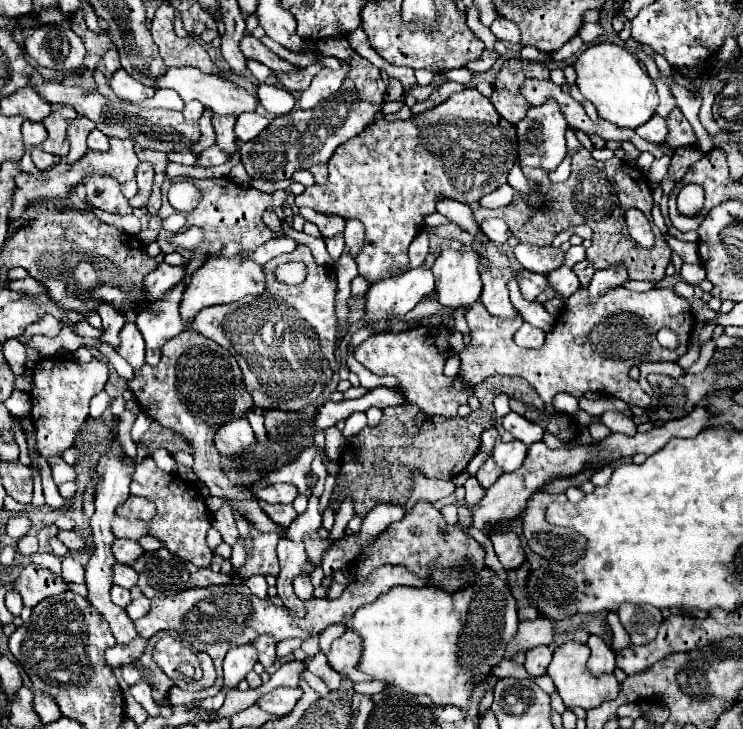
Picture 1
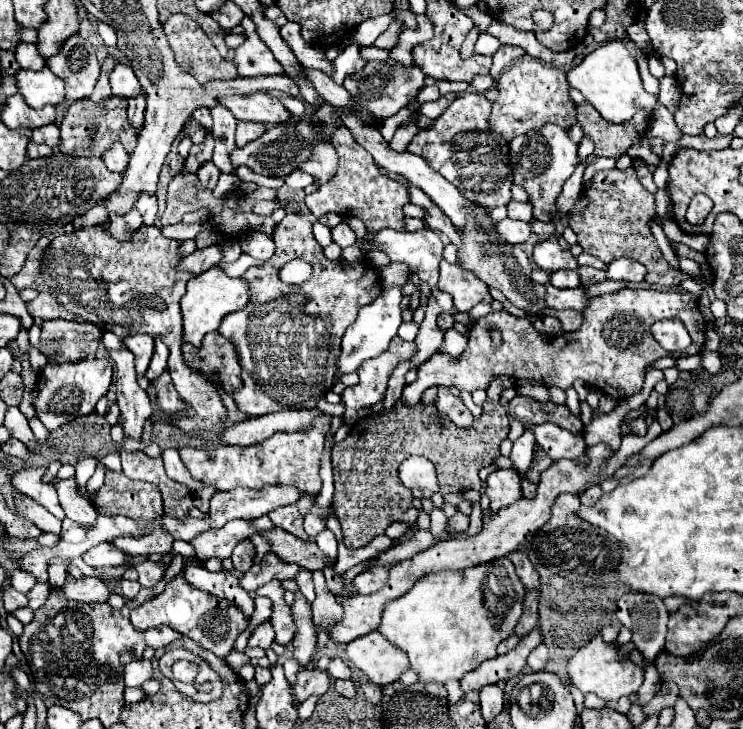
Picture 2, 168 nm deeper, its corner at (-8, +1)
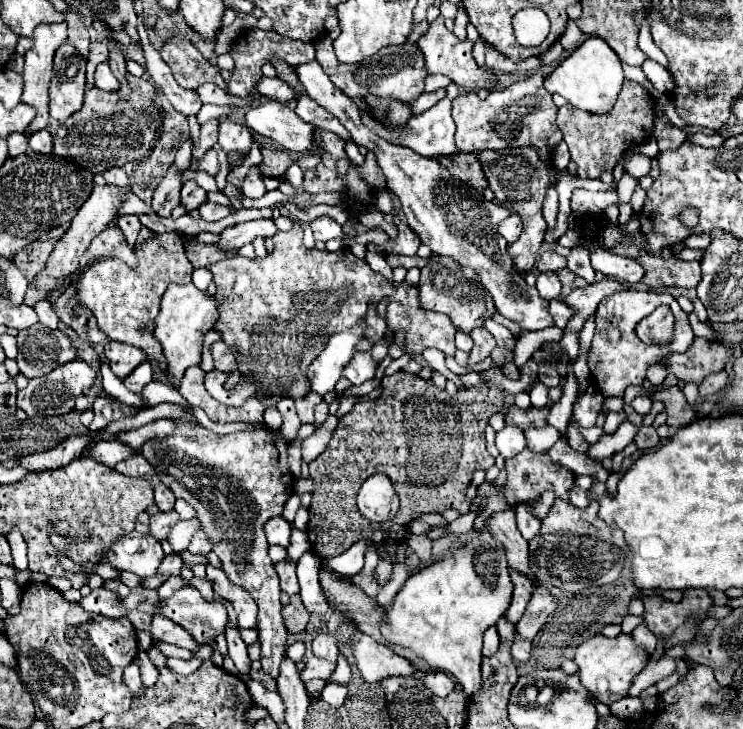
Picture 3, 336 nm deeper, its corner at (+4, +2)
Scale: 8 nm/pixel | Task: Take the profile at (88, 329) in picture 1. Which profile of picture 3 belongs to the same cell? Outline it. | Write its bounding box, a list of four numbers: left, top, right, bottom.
[18,323,78,379]

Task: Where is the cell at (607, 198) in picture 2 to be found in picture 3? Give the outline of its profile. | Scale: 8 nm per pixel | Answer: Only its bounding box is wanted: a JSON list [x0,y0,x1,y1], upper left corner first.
[636,253,701,287]

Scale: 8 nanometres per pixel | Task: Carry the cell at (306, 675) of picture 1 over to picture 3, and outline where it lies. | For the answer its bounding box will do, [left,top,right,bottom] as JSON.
[320,683,348,707]

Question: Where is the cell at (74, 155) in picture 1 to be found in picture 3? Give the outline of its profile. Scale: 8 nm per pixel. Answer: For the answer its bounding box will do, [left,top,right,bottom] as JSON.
[86,43,108,87]

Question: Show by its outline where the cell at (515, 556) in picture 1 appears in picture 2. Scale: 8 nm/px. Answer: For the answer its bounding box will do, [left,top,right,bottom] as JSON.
[508,552,540,592]

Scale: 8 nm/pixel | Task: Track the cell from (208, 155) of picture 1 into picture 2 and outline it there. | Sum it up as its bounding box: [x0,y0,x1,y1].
[198,162,220,190]

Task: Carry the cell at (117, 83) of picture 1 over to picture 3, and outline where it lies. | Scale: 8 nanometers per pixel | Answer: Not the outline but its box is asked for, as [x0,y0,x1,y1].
[94,65,120,91]

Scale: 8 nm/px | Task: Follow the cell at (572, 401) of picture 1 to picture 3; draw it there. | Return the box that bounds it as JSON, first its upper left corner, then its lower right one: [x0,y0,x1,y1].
[530,381,550,407]

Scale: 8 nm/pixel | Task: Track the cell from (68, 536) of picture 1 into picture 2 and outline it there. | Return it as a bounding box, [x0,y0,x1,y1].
[82,542,128,566]

